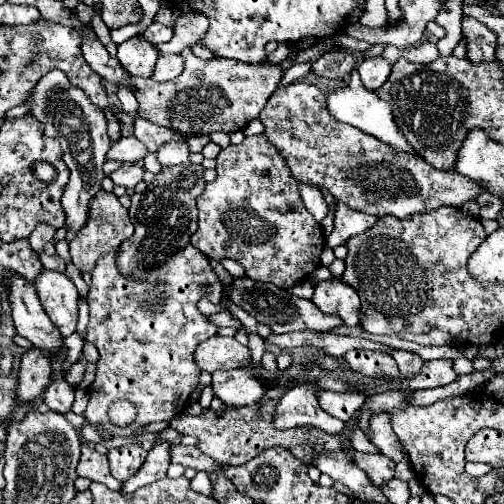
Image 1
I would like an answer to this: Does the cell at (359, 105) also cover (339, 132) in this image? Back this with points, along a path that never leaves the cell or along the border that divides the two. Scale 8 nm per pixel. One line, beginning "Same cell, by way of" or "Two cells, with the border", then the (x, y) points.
Two cells, with the border (326, 95), (329, 113), (337, 121), (348, 123), (360, 129), (363, 133), (372, 135), (375, 139), (390, 145), (397, 153), (403, 155), (416, 154)

